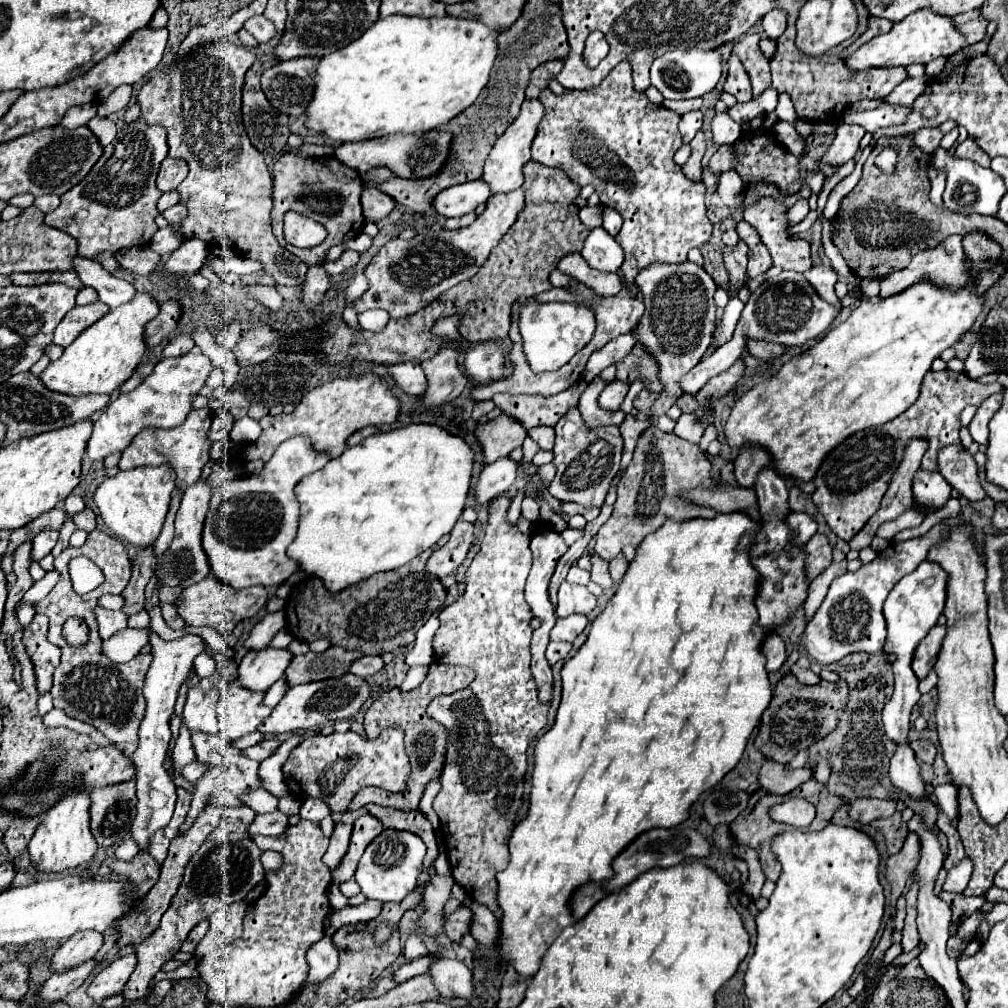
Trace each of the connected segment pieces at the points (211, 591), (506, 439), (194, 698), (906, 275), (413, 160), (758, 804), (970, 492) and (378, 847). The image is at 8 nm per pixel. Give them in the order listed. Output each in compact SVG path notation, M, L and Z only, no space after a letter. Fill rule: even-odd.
M209 574L203 582L189 586L181 592L181 606L179 614L183 616L187 626L211 626L223 638L229 636L237 622L245 618L253 618L265 604L267 604L267 588L265 586L251 586L243 590L233 590L225 582L219 582L213 574Z
M501 414L495 420L487 420L485 424L477 424L475 436L479 438L485 454L485 464L495 462L497 458L509 456L509 452L523 444L527 436L527 428L519 426L515 418L507 418Z
M191 688L187 692L187 702L183 706L181 724L189 732L217 734L219 732L219 720L215 714L215 702L217 702L217 694L213 688L211 690Z
M959 236L947 238L947 242L941 242L933 250L921 250L921 252L917 252L907 268L881 278L879 298L887 298L887 296L893 296L897 292L903 292L907 286L911 286L911 284L915 284L919 280L925 280L925 278L931 280L931 282L935 282L937 286L943 286L943 288L949 288L949 290L959 290L963 286L973 284L973 278L969 276L967 266L963 262L963 246L961 246L961 238Z
M431 130L427 134L389 134L387 138L371 138L363 142L343 142L335 148L335 158L339 158L343 164L351 166L357 172L365 172L375 166L387 166L401 178L425 178L435 174L443 162L447 160L449 150L449 132Z
M759 788L757 792L751 794L747 808L729 826L737 844L751 846L759 854L761 870L763 870L765 878L773 880L773 882L779 878L781 866L771 852L771 838L779 832L793 830L793 826L773 822L771 816L769 816L769 808L775 806L777 802L781 802L781 800L783 798L771 796L763 788Z
M947 446L939 452L939 472L969 502L979 502L987 496L979 484L977 462L963 446Z
M383 830L365 850L365 854L359 860L357 872L355 872L355 880L361 886L361 892L367 898L373 900L381 900L381 902L389 902L389 900L403 900L407 894L411 894L417 886L419 874L423 870L423 858L425 858L427 846L425 842L409 832L403 830ZM393 842L401 842L405 844L405 852L399 858L397 848L393 848Z

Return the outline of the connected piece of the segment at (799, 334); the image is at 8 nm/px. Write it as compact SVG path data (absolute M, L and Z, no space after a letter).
M783 270L773 280L765 280L749 296L731 340L721 348L717 348L717 352L713 352L707 360L699 362L691 372L687 372L687 376L683 376L681 380L681 388L687 394L695 396L709 378L721 374L737 358L741 358L741 354L747 350L747 344L751 340L765 340L765 342L775 342L785 346L803 346L809 340L819 338L829 328L835 316L837 316L837 310L817 296L815 288L803 278L803 274L797 274L793 270Z

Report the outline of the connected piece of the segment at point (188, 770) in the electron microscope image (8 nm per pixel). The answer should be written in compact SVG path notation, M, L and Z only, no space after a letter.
M195 758L190 764L182 768L181 774L183 774L183 778L187 782L197 782L203 776L205 770L207 770L207 766L205 764L199 764L199 761Z

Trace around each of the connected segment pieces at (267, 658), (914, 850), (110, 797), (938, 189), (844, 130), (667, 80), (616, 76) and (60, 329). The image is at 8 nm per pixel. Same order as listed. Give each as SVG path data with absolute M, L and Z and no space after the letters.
M277 648L247 652L237 670L239 686L251 692L267 692L269 686L283 676L285 668L291 662L291 656L293 654L289 650Z
M909 832L901 852L889 856L887 860L887 880L893 888L891 902L895 902L903 894L907 878L915 870L917 862L919 862L919 836L915 832Z
M135 780L93 790L91 802L91 832L97 844L109 848L125 840L135 818Z
M937 172L937 178L931 182L931 194L929 194L929 198L939 208L943 208L943 198L941 198L943 190L945 190L945 174Z
M841 124L837 128L837 134L835 134L835 140L833 140L831 148L823 156L823 162L845 164L847 160L851 160L857 154L857 150L859 150L859 142L861 142L863 134L865 134L863 126Z
M671 50L657 58L651 66L651 84L671 100L685 100L685 98L697 98L715 88L715 84L721 78L721 56L717 50Z
M623 62L615 66L615 70L591 92L567 90L563 96L557 96L547 88L539 94L539 100L545 106L545 116L531 146L533 160L549 168L563 170L577 186L593 184L601 204L611 206L621 214L623 228L615 240L625 250L621 272L625 288L631 294L639 296L639 286L635 286L635 274L639 274L639 270L651 266L651 262L685 262L691 248L701 248L711 238L713 226L705 208L705 184L689 180L681 166L673 162L673 154L683 144L677 128L681 116L673 110L667 110L665 106L651 104L643 92L637 92L633 88L629 64Z
M91 302L85 306L75 306L65 314L65 318L55 328L53 344L69 346L85 328L89 328L93 322L99 320L99 310L103 310L103 316L109 312L109 306L103 306L103 302Z

